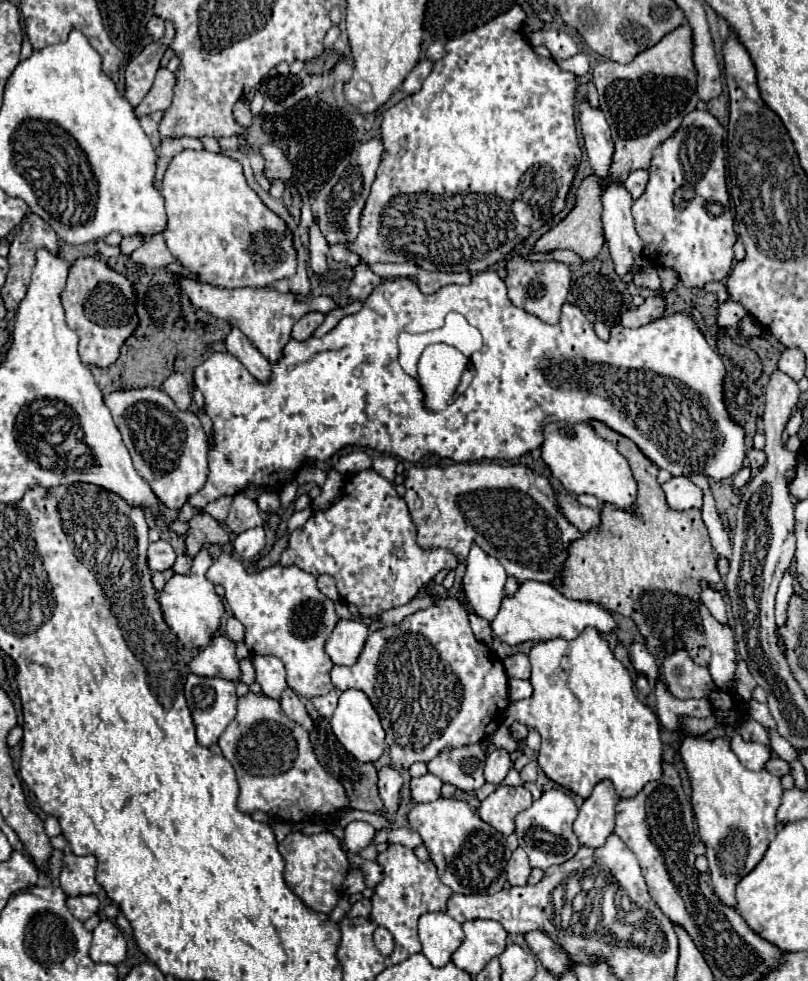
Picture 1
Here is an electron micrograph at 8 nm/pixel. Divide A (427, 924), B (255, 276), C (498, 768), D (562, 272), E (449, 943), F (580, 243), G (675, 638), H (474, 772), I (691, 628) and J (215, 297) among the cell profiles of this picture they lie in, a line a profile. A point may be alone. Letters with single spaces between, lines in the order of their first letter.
A E
B
C
D
F
G I
H
J

